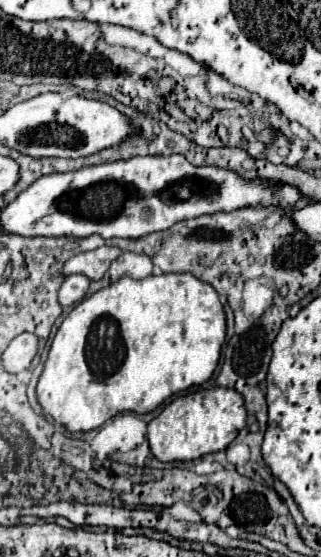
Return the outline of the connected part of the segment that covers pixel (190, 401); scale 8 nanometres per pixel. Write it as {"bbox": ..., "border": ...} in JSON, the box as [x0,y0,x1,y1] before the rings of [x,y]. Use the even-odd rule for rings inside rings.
{"bbox":[148,386,246,462],"border":[[[212,386],[206,390],[188,392],[184,396],[176,396],[164,410],[148,422],[148,442],[150,452],[160,462],[186,462],[200,458],[210,452],[224,450],[238,432],[246,426],[246,406],[244,398],[236,392],[236,388]]]}

